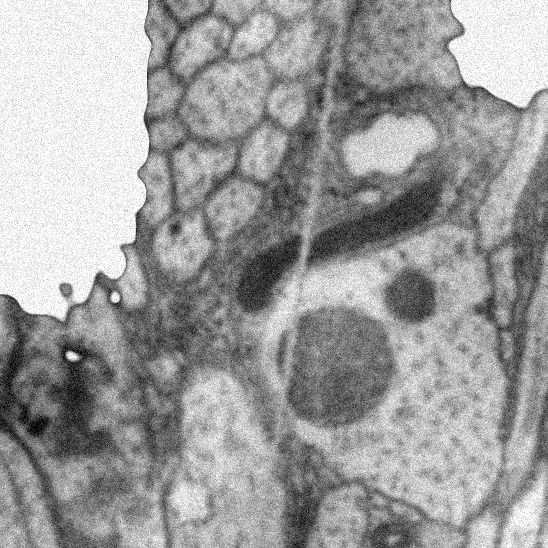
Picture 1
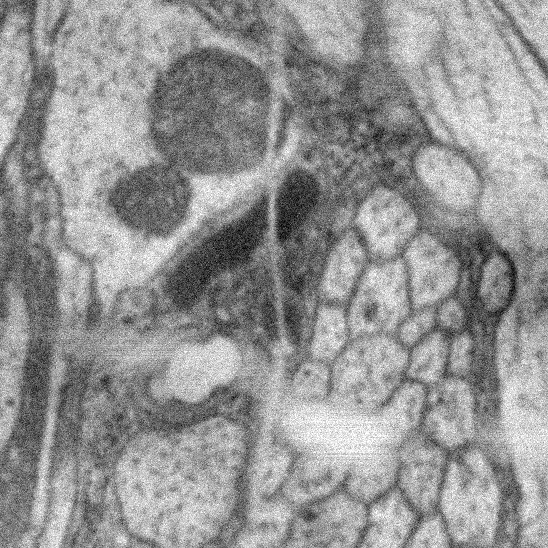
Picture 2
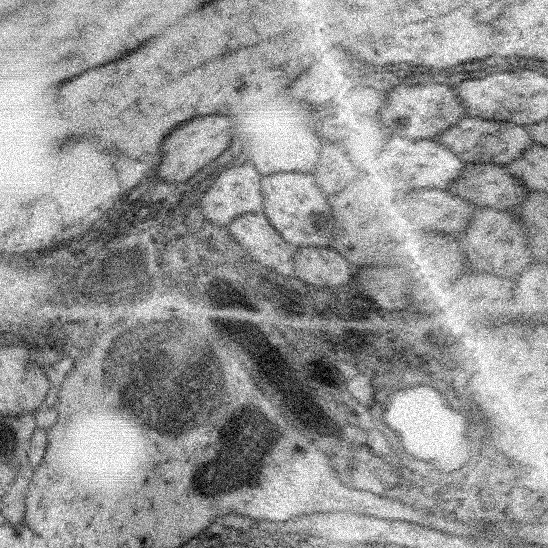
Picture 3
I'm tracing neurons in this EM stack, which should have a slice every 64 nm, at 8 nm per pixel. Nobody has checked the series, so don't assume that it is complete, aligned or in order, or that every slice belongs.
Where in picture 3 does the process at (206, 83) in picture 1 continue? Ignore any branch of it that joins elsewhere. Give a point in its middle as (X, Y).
(377, 227)

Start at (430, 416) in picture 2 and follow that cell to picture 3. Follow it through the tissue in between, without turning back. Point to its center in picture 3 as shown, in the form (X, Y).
(424, 109)

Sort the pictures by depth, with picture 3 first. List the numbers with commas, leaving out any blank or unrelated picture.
3, 2, 1

